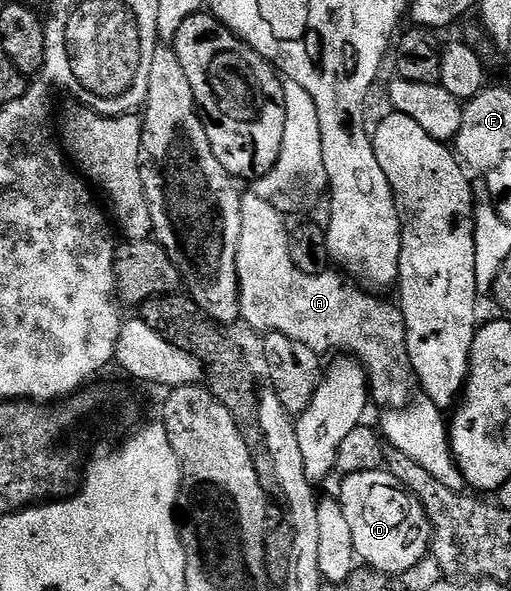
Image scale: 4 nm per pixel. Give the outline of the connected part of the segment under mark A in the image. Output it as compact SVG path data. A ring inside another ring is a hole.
M254 191L242 195L241 217L242 233L238 241L237 271L240 284L240 316L243 323L257 329L260 335L295 335L298 343L306 343L310 351L321 355L351 355L368 372L371 400L375 404L377 401L382 407L381 410L404 409L412 404L418 382L414 375L414 367L410 363L406 323L399 304L392 302L391 305L390 302L384 301L388 299L381 299L361 289L359 284L353 283L347 276L336 271L318 275L306 275L298 271L298 267L294 267L294 259L290 259L290 229L289 226L286 227L285 216Z

